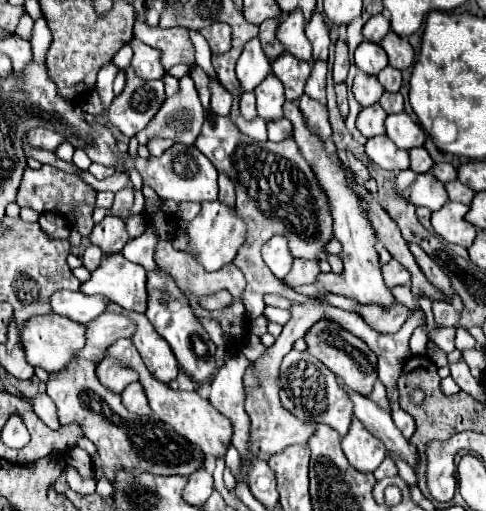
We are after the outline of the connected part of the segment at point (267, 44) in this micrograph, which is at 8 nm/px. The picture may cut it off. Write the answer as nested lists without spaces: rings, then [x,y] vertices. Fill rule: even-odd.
[[[265,20],[261,26],[259,26],[259,40],[261,40],[261,48],[265,52],[265,56],[269,58],[269,62],[273,62],[275,58],[279,58],[283,54],[283,46],[277,44],[277,38],[275,38],[275,28],[279,26],[279,22],[275,20]]]

